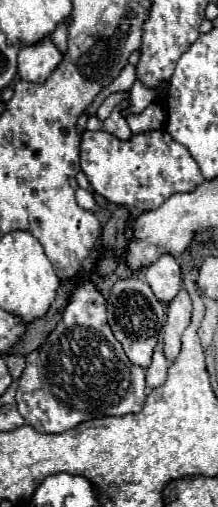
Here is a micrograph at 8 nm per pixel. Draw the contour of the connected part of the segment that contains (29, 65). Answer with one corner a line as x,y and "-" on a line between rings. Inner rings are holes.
43,37
33,45
23,45
19,51
19,75
25,81
45,81
49,73
59,65
61,51
55,47
51,37

